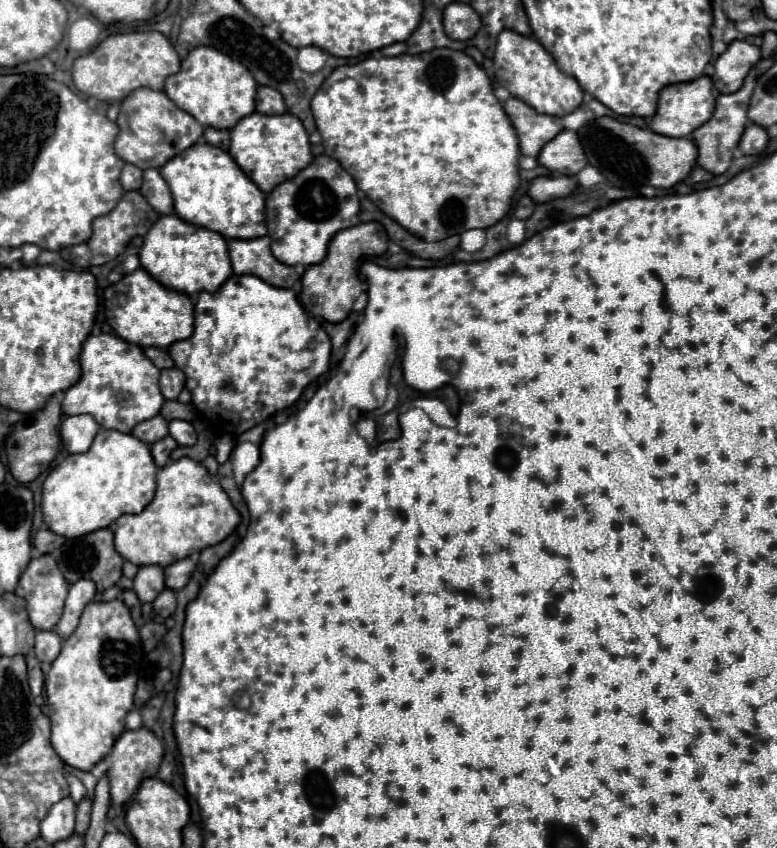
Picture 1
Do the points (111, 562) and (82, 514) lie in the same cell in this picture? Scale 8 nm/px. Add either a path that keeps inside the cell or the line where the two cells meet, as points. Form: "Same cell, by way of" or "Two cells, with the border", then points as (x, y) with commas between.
Two cells, with the border (66, 539), (80, 538), (86, 536), (87, 534), (91, 534), (91, 532), (102, 530), (103, 528), (111, 528)

